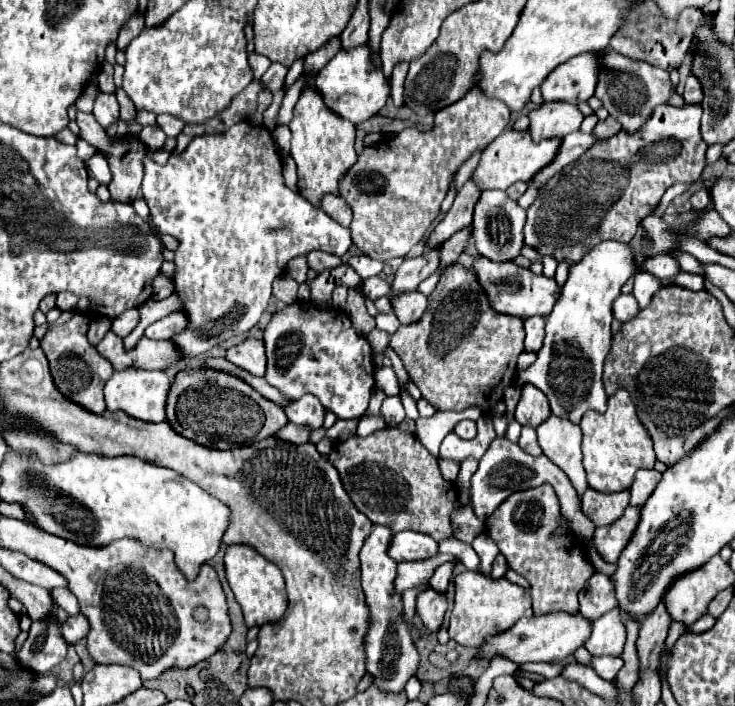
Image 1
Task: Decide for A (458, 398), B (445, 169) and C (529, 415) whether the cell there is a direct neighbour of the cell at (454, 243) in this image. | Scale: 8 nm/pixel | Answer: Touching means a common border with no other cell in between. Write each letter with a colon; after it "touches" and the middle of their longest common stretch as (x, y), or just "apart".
A: touches (447, 267)
B: apart
C: apart

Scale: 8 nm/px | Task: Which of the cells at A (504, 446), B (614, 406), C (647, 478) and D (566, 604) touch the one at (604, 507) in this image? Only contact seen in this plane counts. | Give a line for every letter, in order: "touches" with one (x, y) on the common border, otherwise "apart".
A: touches (586, 513)
B: touches (607, 492)
C: touches (630, 496)
D: apart

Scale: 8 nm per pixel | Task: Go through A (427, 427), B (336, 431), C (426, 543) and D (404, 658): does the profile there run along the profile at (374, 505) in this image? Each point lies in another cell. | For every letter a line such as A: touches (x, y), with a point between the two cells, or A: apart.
A: touches (425, 446)
B: touches (344, 439)
C: touches (418, 532)
D: touches (385, 525)

